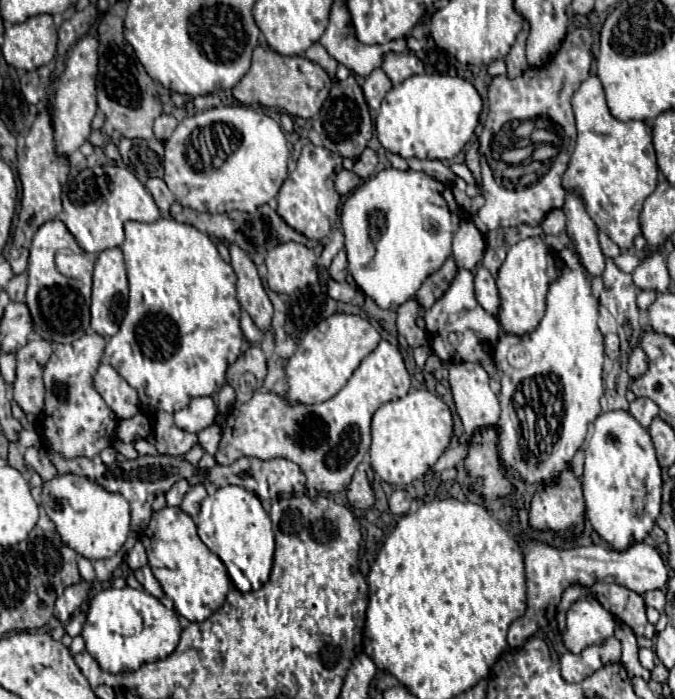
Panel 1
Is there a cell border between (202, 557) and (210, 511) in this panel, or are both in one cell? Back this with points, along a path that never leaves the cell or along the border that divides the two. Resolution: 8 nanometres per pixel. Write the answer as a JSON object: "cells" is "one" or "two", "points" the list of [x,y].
{"cells":"two","points":[[194,519],[200,540],[222,560],[231,579],[232,587]]}

